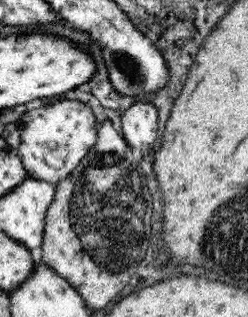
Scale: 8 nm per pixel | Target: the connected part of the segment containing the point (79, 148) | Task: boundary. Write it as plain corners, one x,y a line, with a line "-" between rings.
78,101
46,103
44,107
26,111
16,125
21,138
17,155
25,171
33,179
52,184
68,178
88,151
92,151
98,138
98,124
92,109

